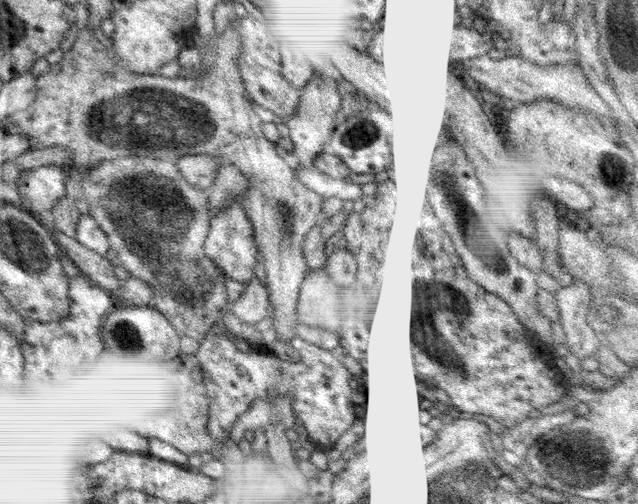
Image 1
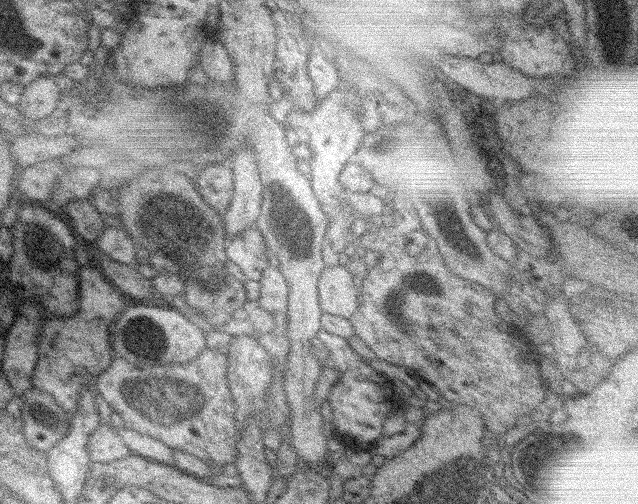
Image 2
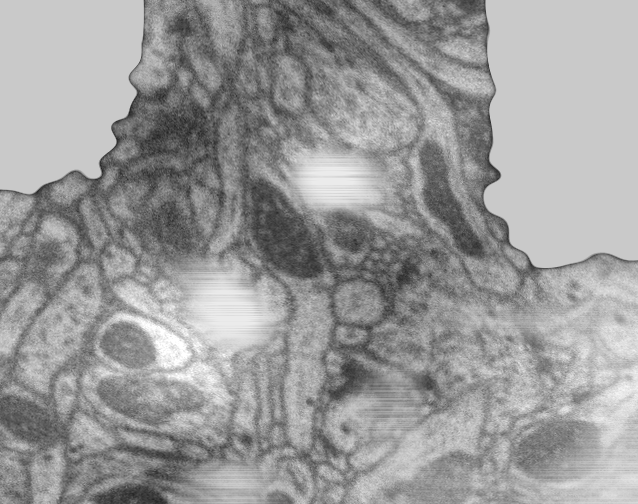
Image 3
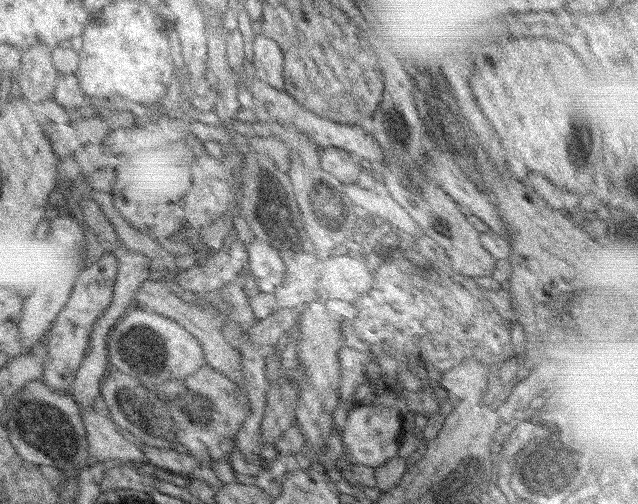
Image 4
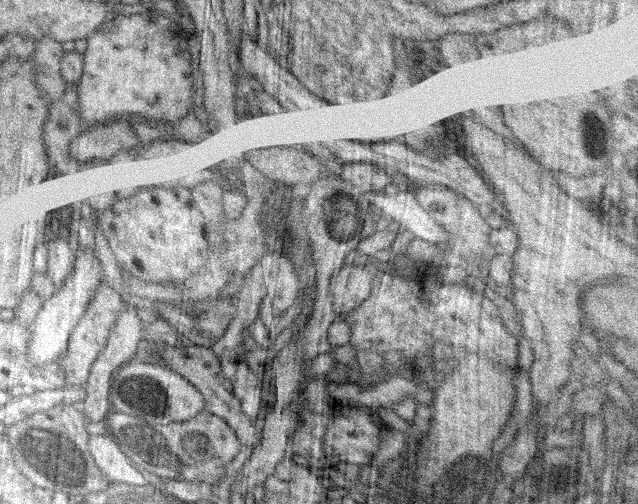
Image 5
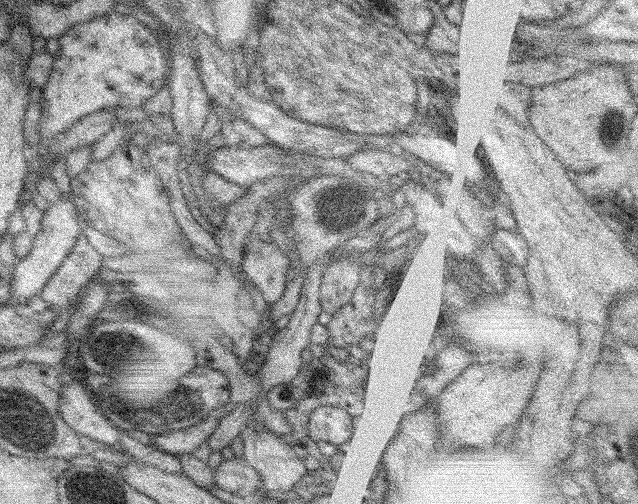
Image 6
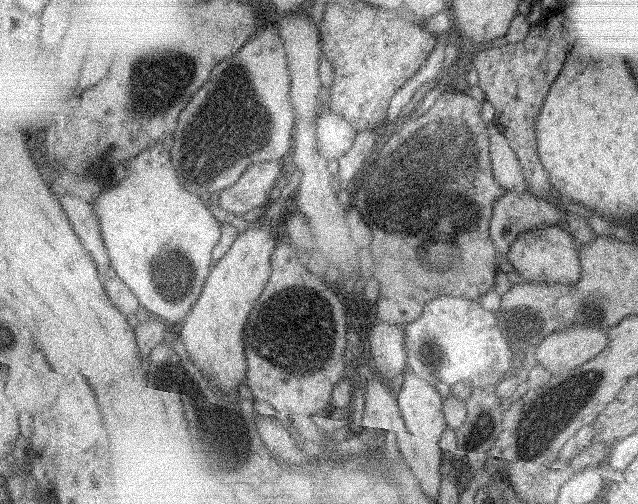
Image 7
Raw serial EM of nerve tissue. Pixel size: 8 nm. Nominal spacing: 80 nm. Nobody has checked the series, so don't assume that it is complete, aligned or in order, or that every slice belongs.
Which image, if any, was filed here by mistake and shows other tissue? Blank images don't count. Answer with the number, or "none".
7

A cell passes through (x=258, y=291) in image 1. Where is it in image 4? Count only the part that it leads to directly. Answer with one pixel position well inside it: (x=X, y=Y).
(x=266, y=269)

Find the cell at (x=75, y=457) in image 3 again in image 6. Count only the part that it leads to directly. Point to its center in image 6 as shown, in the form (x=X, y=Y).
(x=75, y=406)

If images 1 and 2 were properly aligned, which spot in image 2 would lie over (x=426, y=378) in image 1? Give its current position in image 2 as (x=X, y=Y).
(x=408, y=366)

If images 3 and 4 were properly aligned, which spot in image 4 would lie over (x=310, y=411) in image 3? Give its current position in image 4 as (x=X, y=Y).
(x=328, y=421)

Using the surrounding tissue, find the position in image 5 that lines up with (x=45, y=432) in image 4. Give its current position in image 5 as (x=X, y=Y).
(x=53, y=457)

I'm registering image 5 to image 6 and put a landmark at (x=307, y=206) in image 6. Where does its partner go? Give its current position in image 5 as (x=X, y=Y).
(x=317, y=213)

